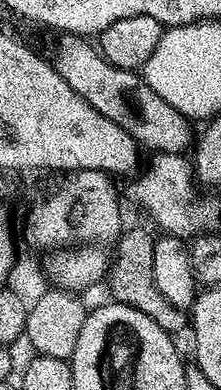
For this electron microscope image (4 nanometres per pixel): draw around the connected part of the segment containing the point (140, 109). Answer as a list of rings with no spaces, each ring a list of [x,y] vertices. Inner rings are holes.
[[[61,35],[58,38],[53,57],[51,56],[53,70],[63,75],[71,89],[87,99],[87,103],[91,103],[91,107],[95,107],[99,115],[107,115],[111,123],[119,123],[119,127],[123,127],[137,140],[138,146],[146,150],[149,148],[153,153],[184,154],[194,144],[195,129],[193,133],[189,126],[192,125],[190,118],[171,107],[167,99],[159,99],[159,95],[155,95],[149,85],[142,83],[140,72],[115,67],[94,46],[92,49],[85,42],[88,40],[84,36]]]

